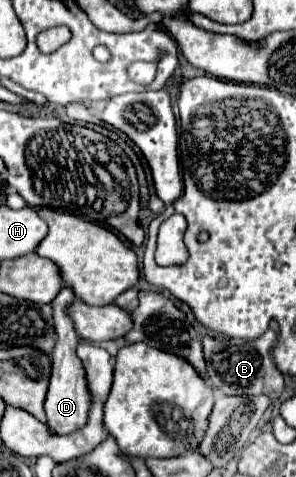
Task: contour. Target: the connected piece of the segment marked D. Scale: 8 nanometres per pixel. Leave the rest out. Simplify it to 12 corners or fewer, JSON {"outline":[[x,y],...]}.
{"outline":[[68,287],[52,301],[56,347],[46,395],[54,433],[86,425],[92,397],[76,355]]}

